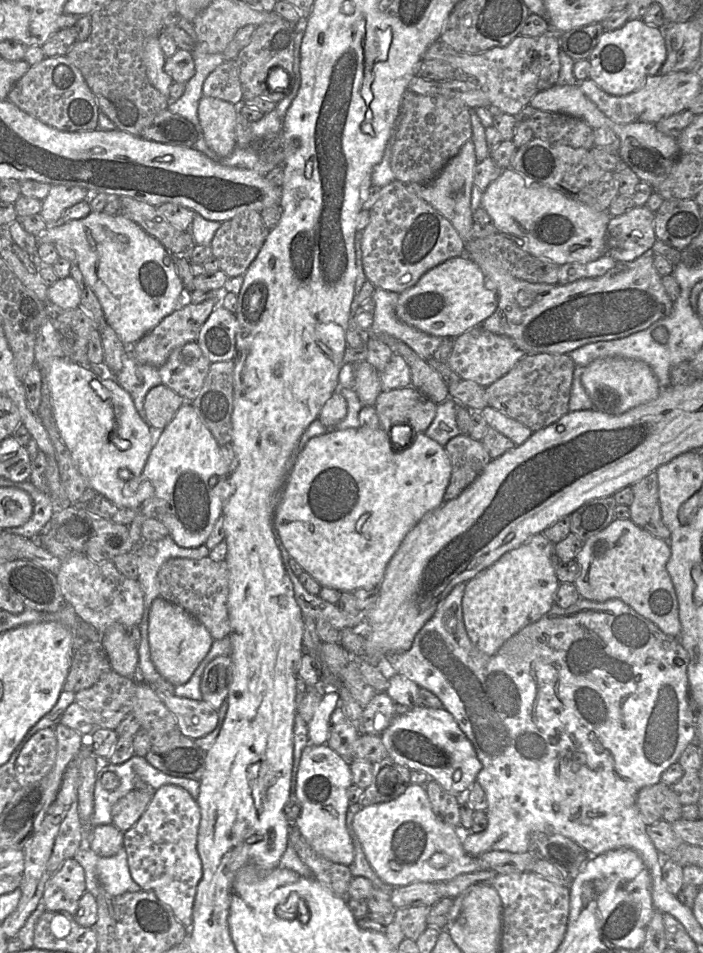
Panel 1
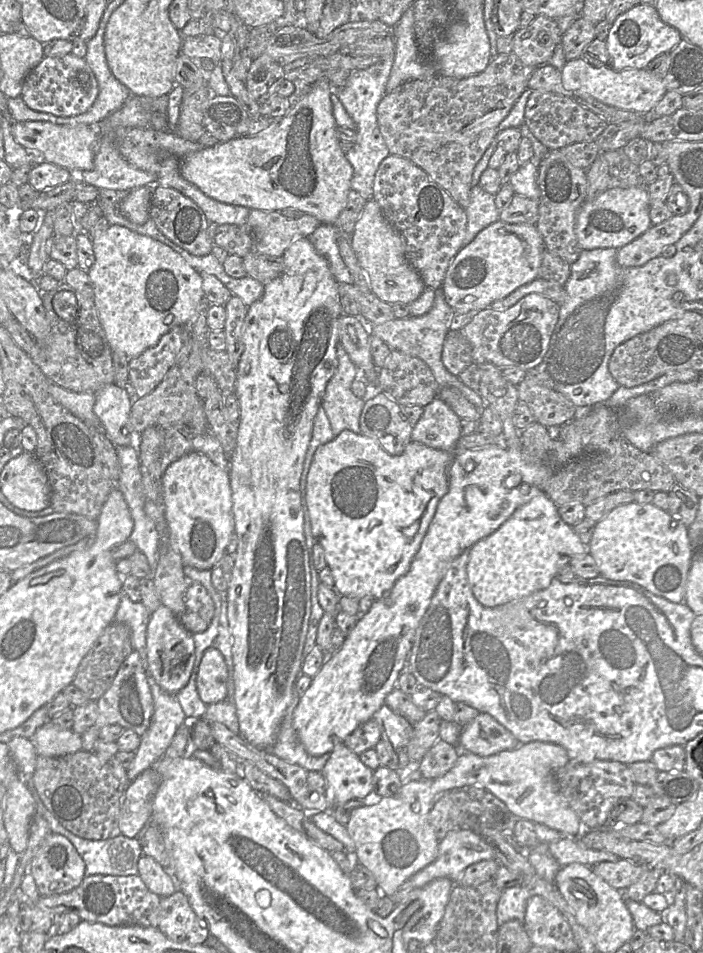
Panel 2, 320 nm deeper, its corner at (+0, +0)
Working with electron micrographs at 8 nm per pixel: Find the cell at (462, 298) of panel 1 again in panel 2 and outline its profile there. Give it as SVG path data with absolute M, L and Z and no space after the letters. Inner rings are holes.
M497 220L481 230L452 259L441 286L446 302L458 313L490 307L493 302L539 277L544 250L545 245L536 225Z

